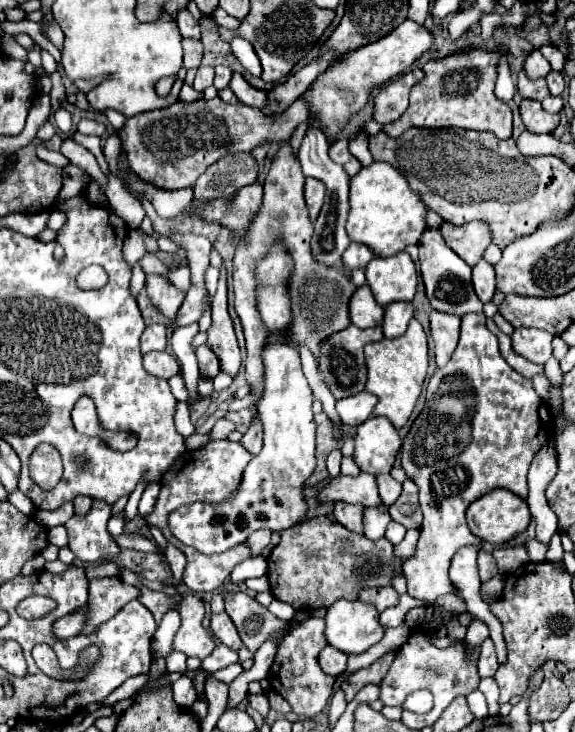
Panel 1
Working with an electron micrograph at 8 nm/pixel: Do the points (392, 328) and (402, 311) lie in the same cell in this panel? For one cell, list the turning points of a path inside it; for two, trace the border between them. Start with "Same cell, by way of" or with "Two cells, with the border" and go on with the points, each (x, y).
Same cell, by way of (397, 319)

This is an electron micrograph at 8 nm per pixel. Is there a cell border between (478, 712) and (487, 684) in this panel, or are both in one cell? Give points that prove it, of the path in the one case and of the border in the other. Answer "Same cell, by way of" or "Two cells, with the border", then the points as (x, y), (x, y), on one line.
Two cells, with the border (478, 689), (483, 693), (483, 696), (485, 696), (486, 698), (488, 706), (488, 715)

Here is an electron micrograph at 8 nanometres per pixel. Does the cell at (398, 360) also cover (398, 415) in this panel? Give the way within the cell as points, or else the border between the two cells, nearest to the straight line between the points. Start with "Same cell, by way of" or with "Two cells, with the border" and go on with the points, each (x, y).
Same cell, by way of (396, 400)

